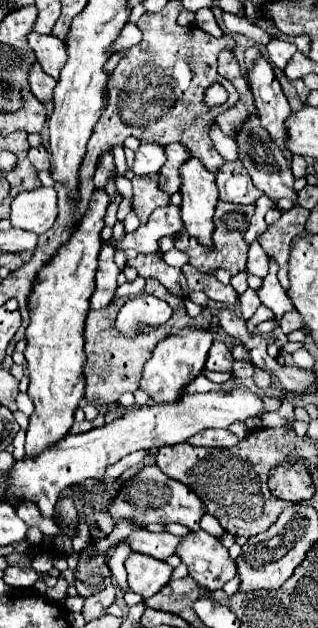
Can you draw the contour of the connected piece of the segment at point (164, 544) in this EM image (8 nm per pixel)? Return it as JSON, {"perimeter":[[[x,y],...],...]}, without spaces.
{"perimeter":[[[133,529],[127,539],[123,539],[125,545],[131,547],[131,551],[155,557],[159,561],[165,561],[175,553],[177,543],[181,537],[175,537],[171,533],[149,533],[147,529]]]}

